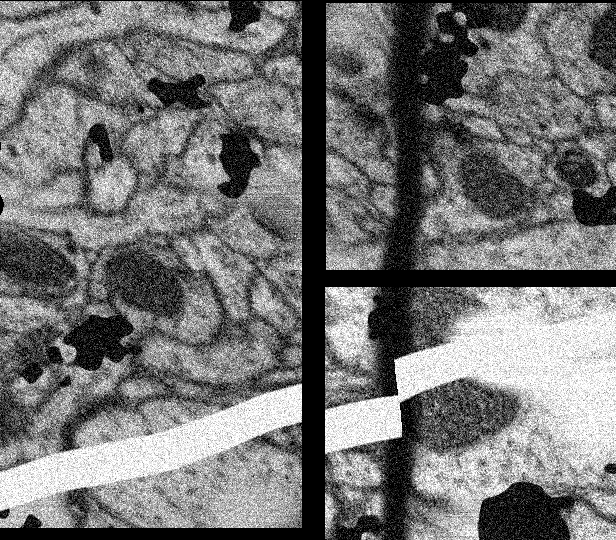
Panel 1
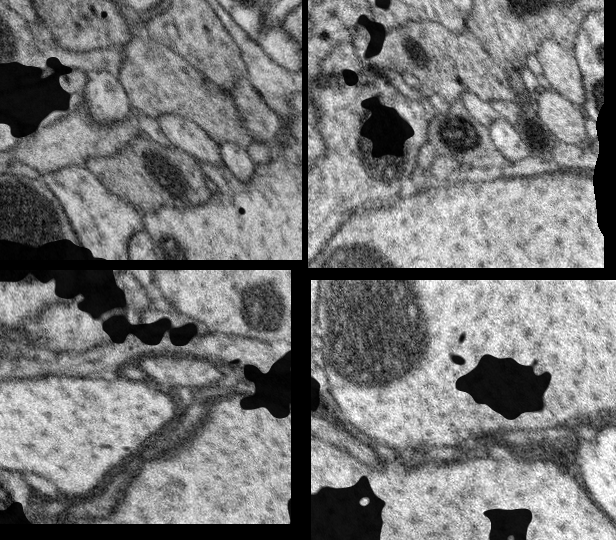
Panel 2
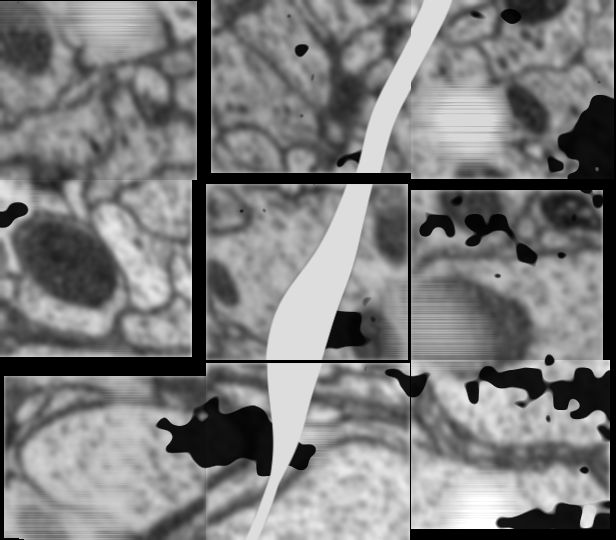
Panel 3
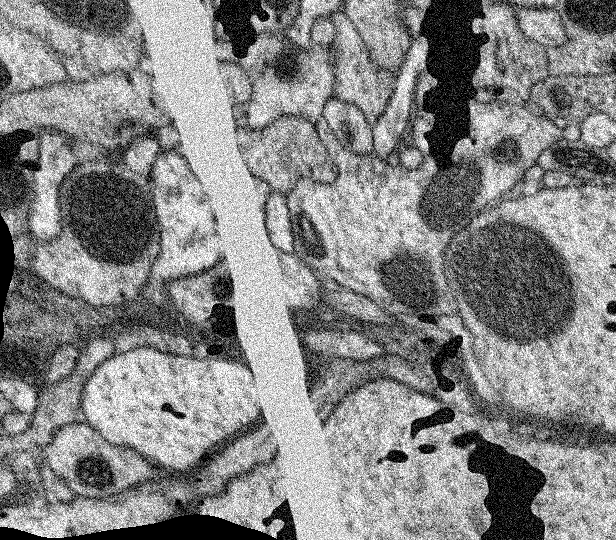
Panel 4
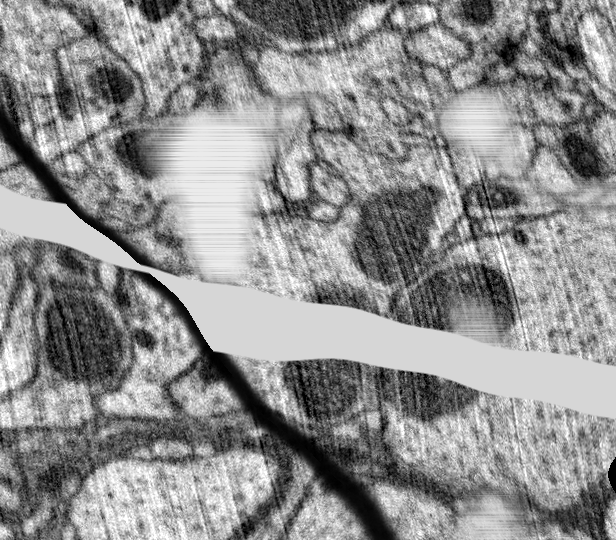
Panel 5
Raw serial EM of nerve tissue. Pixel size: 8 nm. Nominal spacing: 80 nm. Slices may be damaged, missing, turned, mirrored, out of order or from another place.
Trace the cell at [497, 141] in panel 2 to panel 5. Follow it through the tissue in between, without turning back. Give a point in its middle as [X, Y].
[546, 171]

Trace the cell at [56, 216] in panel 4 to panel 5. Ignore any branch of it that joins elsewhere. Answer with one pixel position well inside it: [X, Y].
[16, 366]

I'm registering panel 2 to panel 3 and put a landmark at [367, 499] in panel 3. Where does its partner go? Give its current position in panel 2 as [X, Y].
[269, 452]

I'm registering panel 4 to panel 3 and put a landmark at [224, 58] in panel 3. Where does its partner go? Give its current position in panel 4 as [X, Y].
[336, 36]

